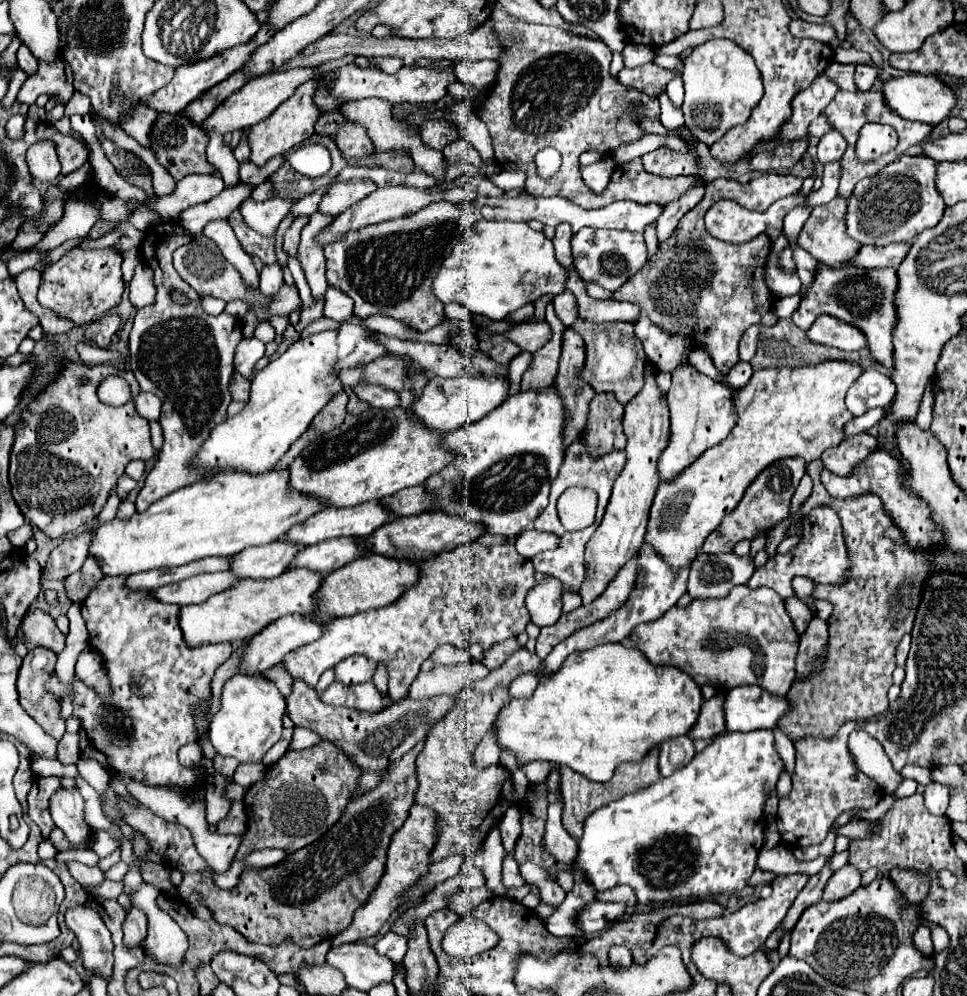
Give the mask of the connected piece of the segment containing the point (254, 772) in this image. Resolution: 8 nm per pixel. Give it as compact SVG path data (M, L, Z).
M239 764L239 768L233 774L233 782L241 784L243 788L249 788L257 780L261 780L263 772L265 772L263 764Z

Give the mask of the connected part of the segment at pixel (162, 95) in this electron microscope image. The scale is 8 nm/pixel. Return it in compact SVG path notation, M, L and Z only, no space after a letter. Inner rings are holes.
M261 24L261 28L259 28L259 32L255 34L255 38L249 40L247 44L229 48L229 50L221 52L221 56L213 56L213 58L209 58L209 60L199 60L197 64L179 66L179 68L175 70L173 80L171 80L165 88L157 90L149 100L145 100L145 104L149 104L149 106L155 108L155 110L157 110L157 108L165 108L165 112L181 112L181 110L185 110L193 100L197 100L197 96L201 96L201 92L213 88L215 84L223 82L229 74L237 72L237 70L241 68L241 64L245 64L245 62L253 56L253 52L255 52L259 46L263 46L265 42L269 42L269 40L273 38L273 34L277 34L277 28L273 28L273 26L269 28L269 24Z

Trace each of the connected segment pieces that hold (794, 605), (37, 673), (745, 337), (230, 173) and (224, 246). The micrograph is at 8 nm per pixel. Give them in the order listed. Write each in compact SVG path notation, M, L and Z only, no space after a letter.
M797 596L787 598L787 600L785 600L785 608L787 608L787 612L789 612L789 616L791 616L793 624L799 628L799 634L801 634L801 632L807 628L809 620L813 618L811 608L809 608L803 600L799 600Z
M35 648L31 650L25 658L23 658L23 664L21 664L21 670L19 670L19 678L17 678L17 690L19 690L19 700L21 700L21 706L25 708L25 712L37 720L37 724L41 724L41 728L45 732L49 732L53 738L61 738L65 734L65 720L61 716L61 704L59 704L59 698L57 694L49 692L45 682L53 676L55 672L55 660L57 660L57 654L51 652L49 648Z
M755 324L751 326L747 332L745 332L741 337L741 342L739 342L739 358L749 362L753 356L755 356L755 350L757 350L757 340L759 340L759 330L763 326L761 324Z
M211 132L207 156L227 186L235 186L239 182L239 162L235 160L231 148L223 142L223 134Z
M227 220L209 222L205 236L209 236L219 246L219 250L223 252L223 256L239 270L239 274L243 278L243 284L247 288L251 288L251 290L257 290L257 286L259 286L259 274L257 274L251 258L247 256L247 252L239 246L233 230L229 228L229 222Z

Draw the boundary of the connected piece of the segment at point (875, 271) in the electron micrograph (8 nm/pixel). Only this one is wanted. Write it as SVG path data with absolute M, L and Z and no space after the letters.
M845 264L841 268L823 266L815 272L813 282L809 284L809 290L801 294L799 308L793 312L793 322L807 330L819 314L831 314L843 322L849 322L851 326L857 326L863 334L867 334L867 348L871 356L885 366L887 370L893 370L893 328L897 326L897 306L895 306L895 294L897 294L899 278L895 268L857 268L853 264Z

